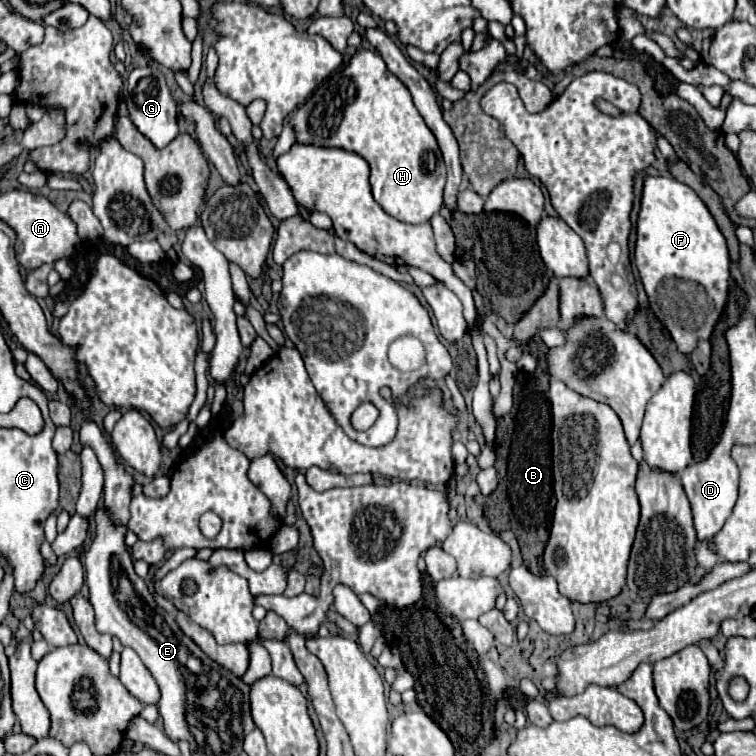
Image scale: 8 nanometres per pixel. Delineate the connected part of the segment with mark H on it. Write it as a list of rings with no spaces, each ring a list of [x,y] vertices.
[[[358,51],[344,69],[332,73],[316,89],[316,93],[312,93],[312,97],[300,109],[294,111],[294,115],[290,117],[290,125],[296,133],[296,143],[300,145],[338,147],[364,157],[370,165],[369,182],[374,201],[398,221],[418,225],[430,221],[430,217],[440,211],[446,183],[446,167],[436,137],[422,121],[406,85],[394,73],[388,71],[384,59],[378,53]]]

